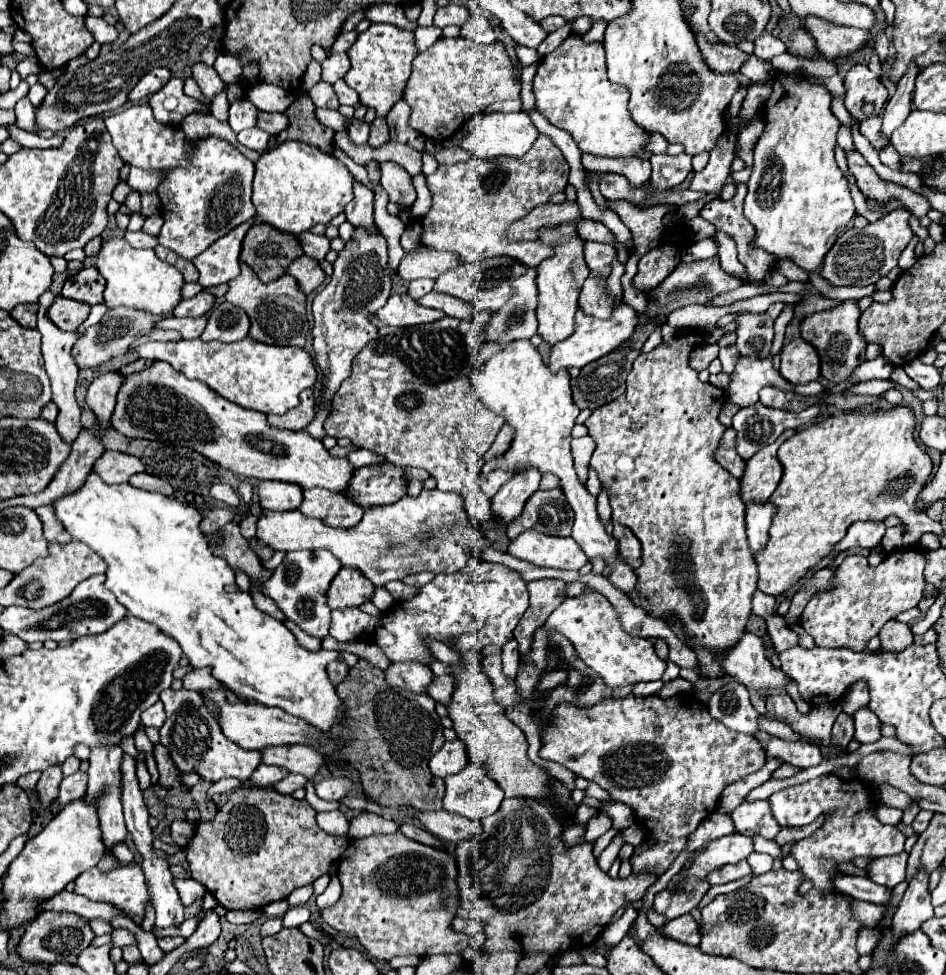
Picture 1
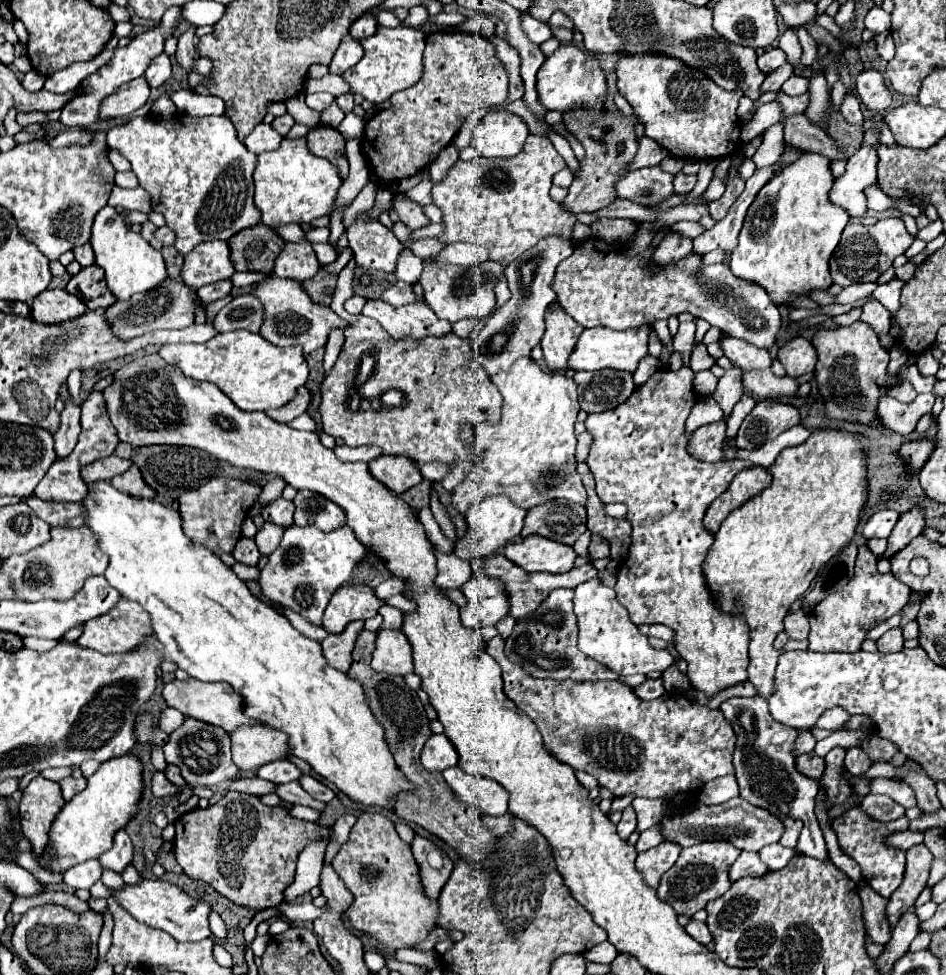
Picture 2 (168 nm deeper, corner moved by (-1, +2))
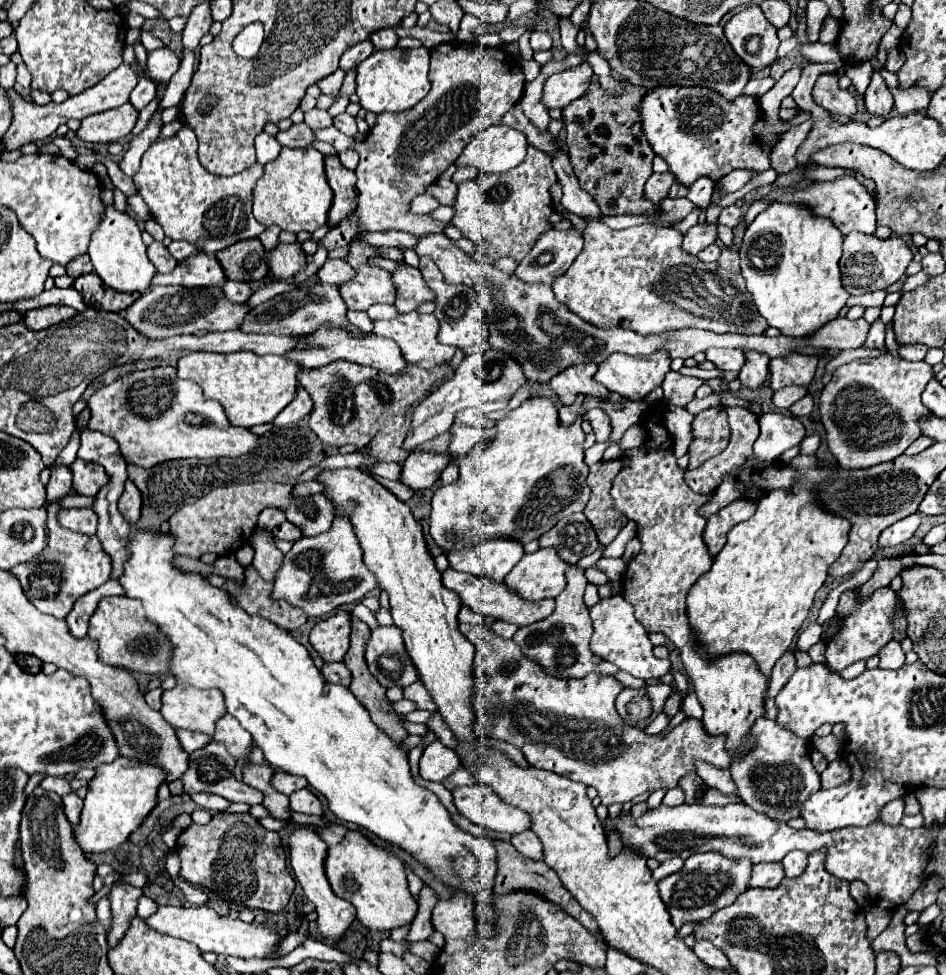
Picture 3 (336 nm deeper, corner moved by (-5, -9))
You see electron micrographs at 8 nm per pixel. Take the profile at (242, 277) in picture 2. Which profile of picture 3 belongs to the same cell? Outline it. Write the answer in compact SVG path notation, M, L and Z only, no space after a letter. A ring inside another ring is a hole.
M270 226L267 227L260 235L259 240L261 241L266 256L271 252L271 249L274 249L279 242L279 235L281 233L281 229L278 226Z

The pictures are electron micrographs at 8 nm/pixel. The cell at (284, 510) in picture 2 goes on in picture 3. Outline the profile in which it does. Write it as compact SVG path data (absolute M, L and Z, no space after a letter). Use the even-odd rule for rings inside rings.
M289 521L281 523L279 527L275 527L275 529L273 529L273 535L275 535L277 539L285 539L285 541L297 541L297 539L303 537L301 531L299 531L293 523L289 523Z

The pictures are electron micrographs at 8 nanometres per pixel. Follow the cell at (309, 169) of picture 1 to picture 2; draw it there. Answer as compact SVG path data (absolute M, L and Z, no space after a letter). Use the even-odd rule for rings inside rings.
M285 138L277 150L259 154L257 166L255 166L255 172L253 172L253 182L255 182L255 206L263 214L261 222L269 228L275 228L275 230L279 226L285 226L285 224L291 224L291 222L305 224L305 222L313 222L315 218L327 216L335 206L339 188L343 186L343 178L339 176L339 168L335 168L325 158L311 154L305 138L295 138L295 140Z

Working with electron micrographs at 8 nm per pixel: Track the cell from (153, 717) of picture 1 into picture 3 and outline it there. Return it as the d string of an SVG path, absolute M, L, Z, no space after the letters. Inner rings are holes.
M177 731L179 735L179 741L181 741L181 747L187 751L187 753L193 753L193 751L199 751L203 749L207 743L211 743L211 737L205 735L205 733L197 733L197 731Z

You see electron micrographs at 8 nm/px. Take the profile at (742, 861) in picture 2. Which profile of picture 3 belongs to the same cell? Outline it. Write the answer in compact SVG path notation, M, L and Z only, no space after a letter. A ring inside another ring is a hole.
M759 863L753 867L751 875L751 887L777 887L781 879L785 877L783 863Z

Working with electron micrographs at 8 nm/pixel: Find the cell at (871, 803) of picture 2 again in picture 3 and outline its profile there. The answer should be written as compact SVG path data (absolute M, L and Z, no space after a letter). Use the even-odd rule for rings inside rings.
M895 799L881 811L881 821L887 823L887 825L899 825L899 821L903 817L903 811L905 811L905 801Z

